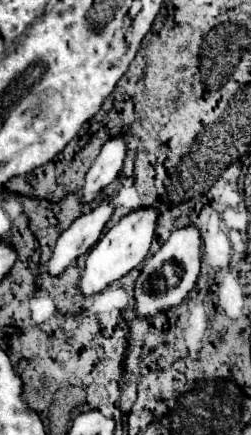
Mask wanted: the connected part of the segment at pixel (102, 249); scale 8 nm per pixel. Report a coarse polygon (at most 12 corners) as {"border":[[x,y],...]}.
{"border":[[158,209],[124,215],[92,247],[82,293],[98,293],[150,251]]}

